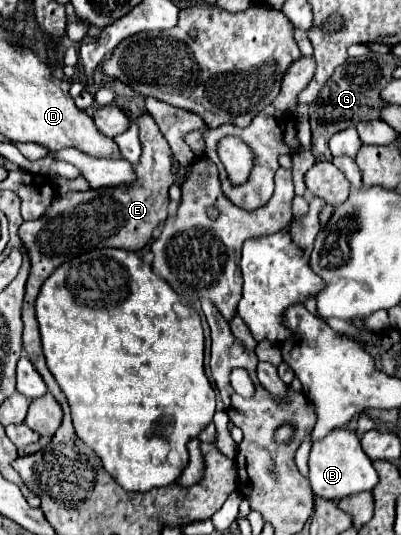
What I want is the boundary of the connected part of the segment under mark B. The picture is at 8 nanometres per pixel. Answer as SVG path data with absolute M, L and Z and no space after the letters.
M340 427L330 431L326 437L312 443L310 459L308 459L308 481L316 495L340 501L342 497L360 493L360 491L372 491L378 483L376 469L372 467L372 461L360 447L360 439L352 429Z

